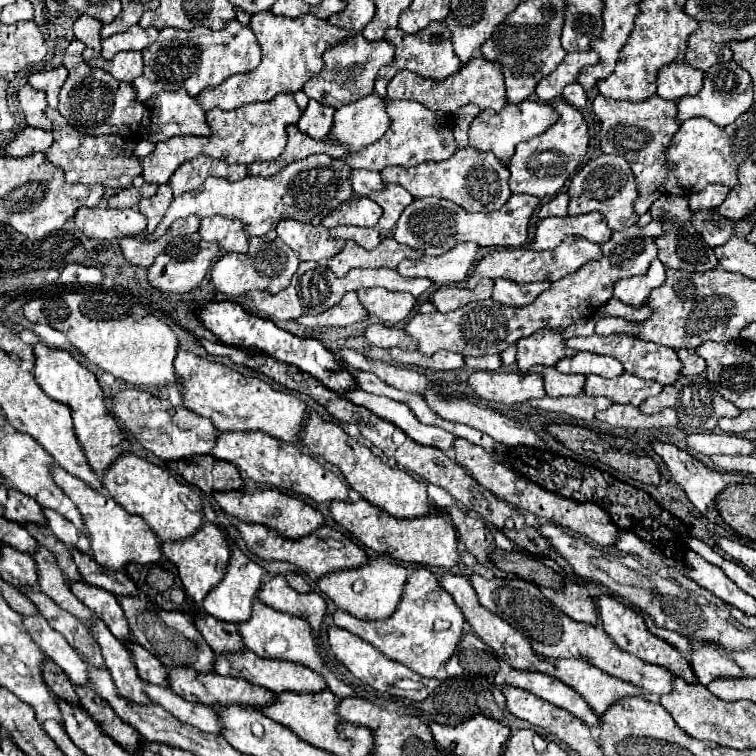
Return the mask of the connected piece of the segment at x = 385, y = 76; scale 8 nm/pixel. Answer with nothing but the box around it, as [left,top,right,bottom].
[374,22,462,98]

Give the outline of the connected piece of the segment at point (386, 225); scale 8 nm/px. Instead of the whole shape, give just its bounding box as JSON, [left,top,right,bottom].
[368,184,414,232]

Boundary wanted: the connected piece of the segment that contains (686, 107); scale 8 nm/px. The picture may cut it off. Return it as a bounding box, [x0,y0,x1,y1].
[676,60,752,126]

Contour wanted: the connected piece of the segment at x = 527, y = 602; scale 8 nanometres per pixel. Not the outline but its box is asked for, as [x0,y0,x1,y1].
[470,574,674,696]

